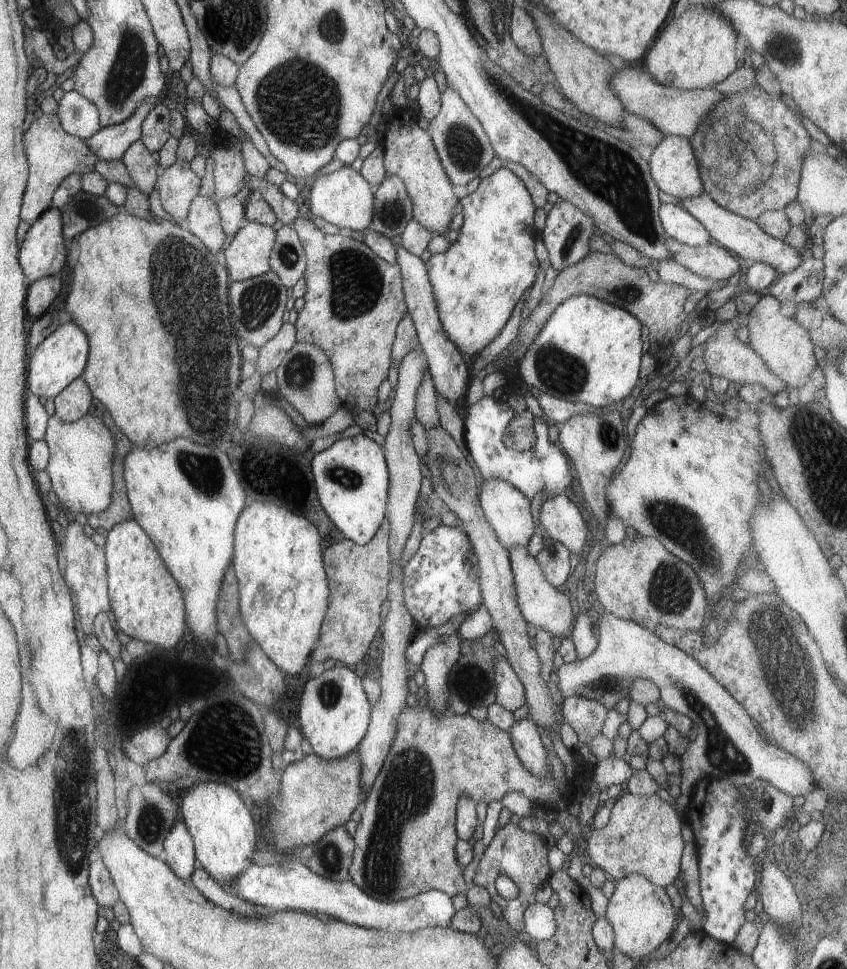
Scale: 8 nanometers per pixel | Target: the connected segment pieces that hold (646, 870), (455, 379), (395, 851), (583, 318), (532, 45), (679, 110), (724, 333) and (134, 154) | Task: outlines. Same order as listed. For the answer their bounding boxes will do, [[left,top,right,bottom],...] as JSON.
[[583,790,684,889],[395,243,469,410],[348,704,564,903],[515,295,641,407],[509,6,543,57],[609,66,724,139],[696,321,787,395],[120,139,158,195]]

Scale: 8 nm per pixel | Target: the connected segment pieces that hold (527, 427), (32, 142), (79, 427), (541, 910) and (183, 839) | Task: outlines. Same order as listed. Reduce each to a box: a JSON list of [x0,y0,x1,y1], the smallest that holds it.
[[502,409,538,451],[22,114,98,224],[44,413,114,515],[523,901,556,942],[162,819,197,879]]

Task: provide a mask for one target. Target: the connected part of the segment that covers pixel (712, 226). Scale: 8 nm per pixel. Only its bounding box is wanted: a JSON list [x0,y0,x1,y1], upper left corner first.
[676,192,802,274]

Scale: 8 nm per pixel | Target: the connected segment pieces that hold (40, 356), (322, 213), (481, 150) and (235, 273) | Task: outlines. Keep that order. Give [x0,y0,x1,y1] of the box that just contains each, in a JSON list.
[[27,321,88,398],[309,165,373,231],[426,87,495,186],[223,222,275,282]]

